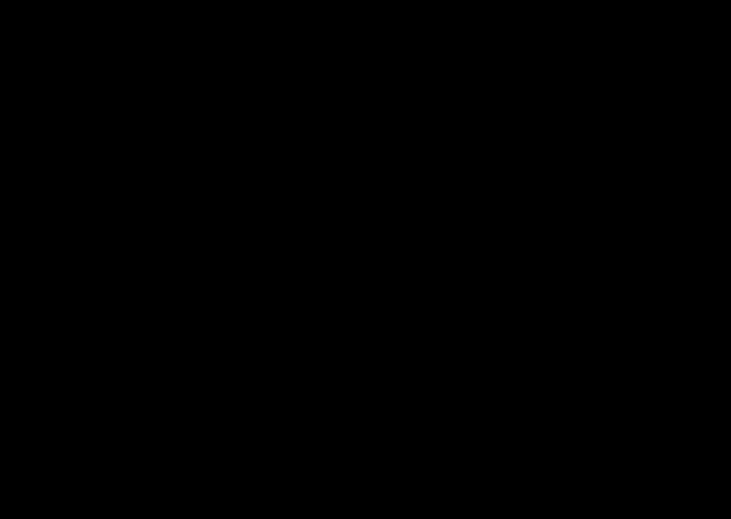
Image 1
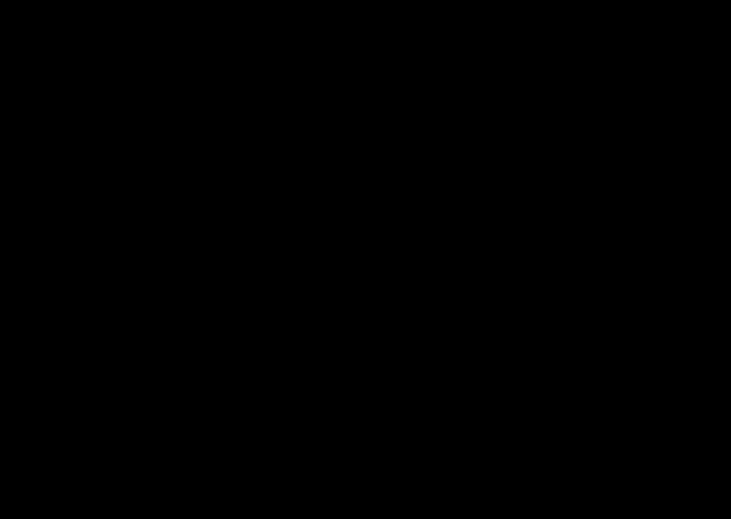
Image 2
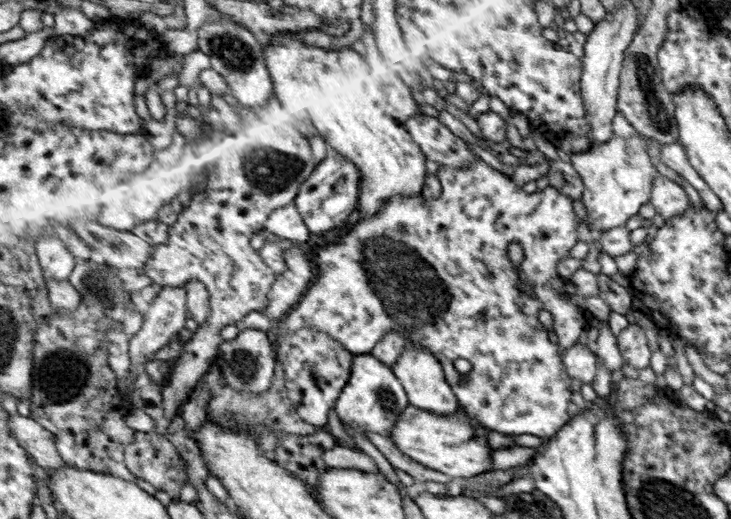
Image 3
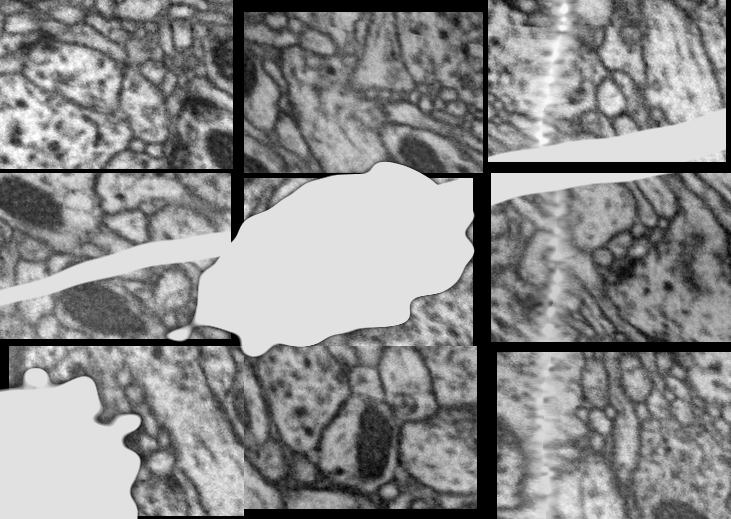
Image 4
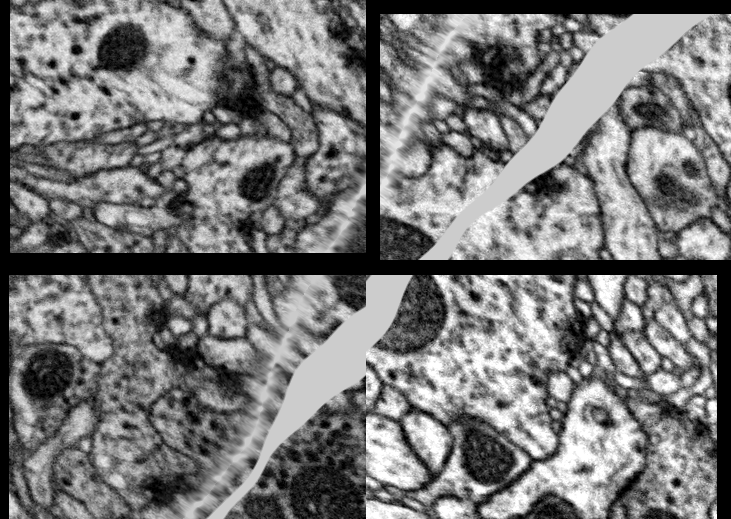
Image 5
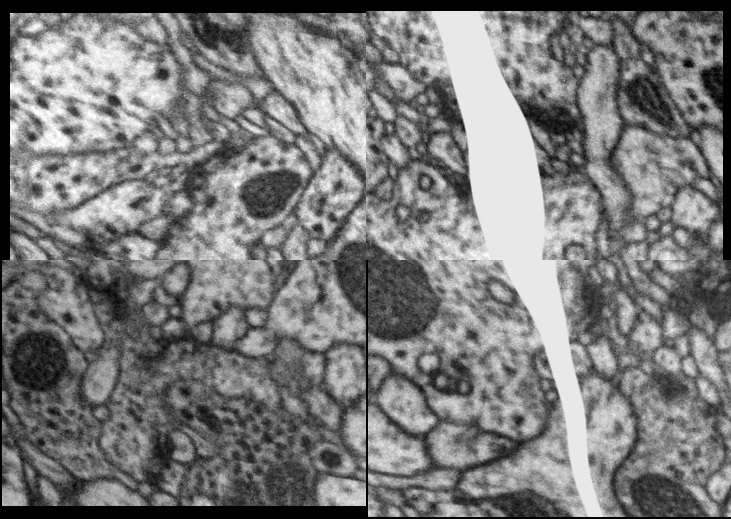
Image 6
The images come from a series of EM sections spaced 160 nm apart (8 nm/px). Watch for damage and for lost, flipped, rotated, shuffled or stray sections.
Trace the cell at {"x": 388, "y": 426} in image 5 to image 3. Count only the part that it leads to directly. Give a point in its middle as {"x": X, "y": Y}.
{"x": 445, "y": 443}

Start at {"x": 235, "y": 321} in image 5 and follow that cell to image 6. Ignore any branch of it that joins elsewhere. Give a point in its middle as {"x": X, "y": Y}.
{"x": 230, "y": 328}

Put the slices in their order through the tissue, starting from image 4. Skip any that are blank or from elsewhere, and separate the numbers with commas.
4, 3, 6, 5

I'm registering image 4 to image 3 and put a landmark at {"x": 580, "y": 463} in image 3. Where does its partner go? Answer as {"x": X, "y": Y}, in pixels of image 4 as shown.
{"x": 584, "y": 473}

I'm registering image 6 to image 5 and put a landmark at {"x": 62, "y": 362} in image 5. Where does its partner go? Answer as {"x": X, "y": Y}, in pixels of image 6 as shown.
{"x": 52, "y": 342}

